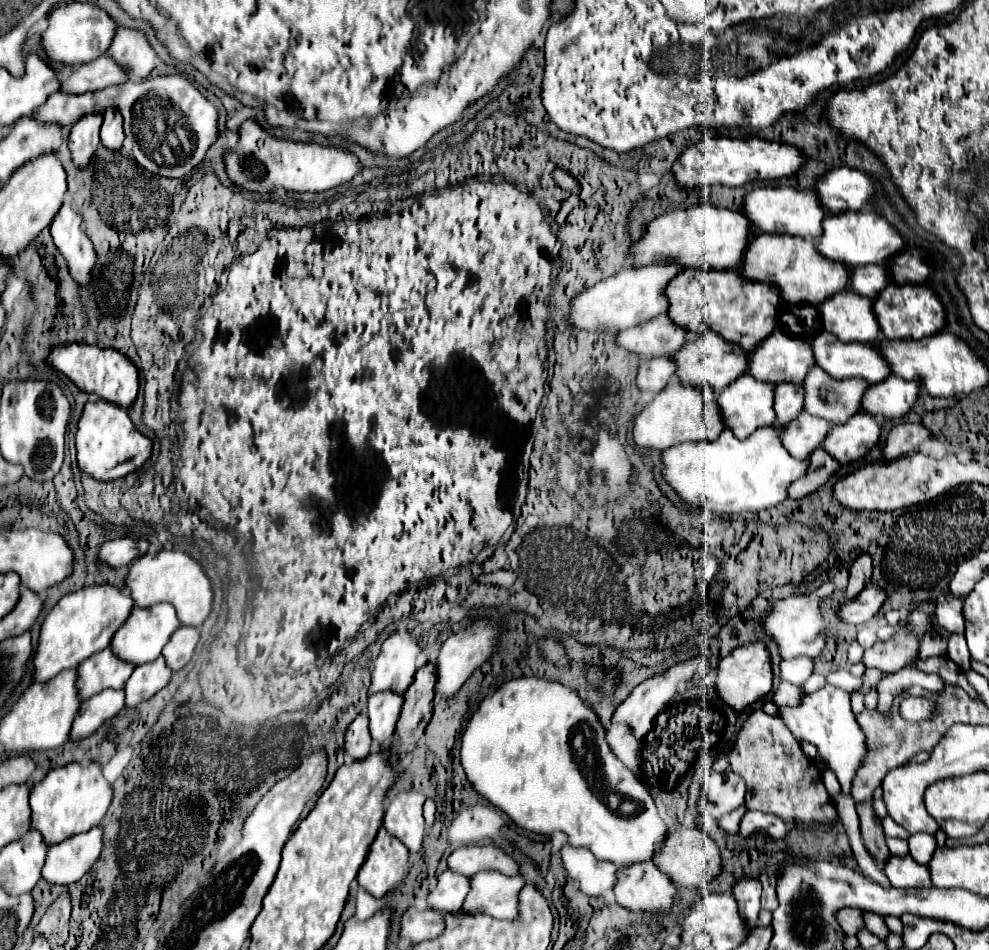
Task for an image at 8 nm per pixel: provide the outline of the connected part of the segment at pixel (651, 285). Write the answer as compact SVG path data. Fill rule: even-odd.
M662 262L662 264L648 264L648 266L626 266L618 274L598 282L596 286L584 290L572 300L570 308L570 324L584 328L584 330L606 330L606 332L620 332L624 328L632 328L644 324L664 312L668 312L668 296L666 286L670 284L678 272L680 264Z

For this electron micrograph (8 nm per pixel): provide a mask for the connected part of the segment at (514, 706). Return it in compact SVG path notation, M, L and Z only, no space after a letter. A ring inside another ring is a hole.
M516 678L502 684L492 696L484 698L472 714L462 736L460 756L470 784L494 806L504 810L520 828L536 834L552 834L556 830L566 832L572 846L586 846L596 858L614 862L616 866L652 858L668 830L658 816L648 788L608 746L606 730L596 712L574 690L558 682Z

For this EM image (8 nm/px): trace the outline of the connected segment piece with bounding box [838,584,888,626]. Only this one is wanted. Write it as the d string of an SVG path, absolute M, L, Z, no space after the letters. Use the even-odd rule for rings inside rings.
M868 584L850 604L840 608L838 616L844 624L854 624L854 626L864 624L876 616L876 612L882 608L886 598L888 598L888 594L882 586Z

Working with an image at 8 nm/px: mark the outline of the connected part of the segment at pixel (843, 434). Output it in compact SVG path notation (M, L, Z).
M858 412L848 424L830 428L828 440L824 440L824 450L840 464L850 464L876 448L880 444L880 434L882 426L878 420L868 412Z

